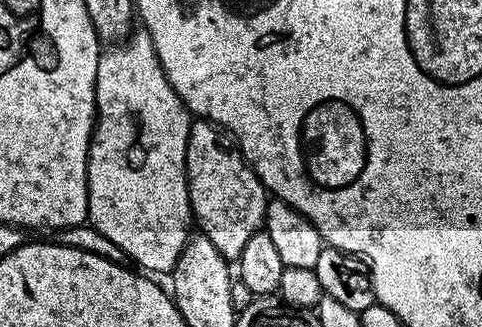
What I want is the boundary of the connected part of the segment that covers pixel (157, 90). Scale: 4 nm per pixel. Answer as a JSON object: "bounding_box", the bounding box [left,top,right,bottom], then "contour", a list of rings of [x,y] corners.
{"bounding_box":[87,31,193,275],"contour":[[[146,31],[132,32],[126,41],[108,49],[111,50],[108,53],[106,50],[97,63],[95,131],[91,135],[91,150],[87,156],[87,216],[97,232],[115,241],[125,257],[135,260],[134,264],[140,270],[167,275],[187,246],[187,224],[190,226],[193,221],[185,163],[193,117],[177,91],[173,91],[157,59],[153,39]]]}

